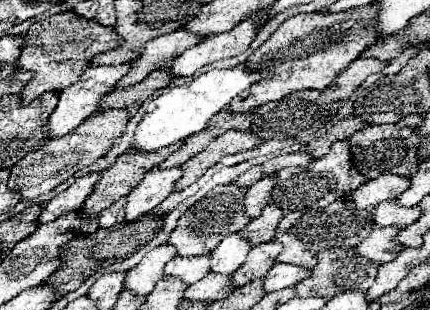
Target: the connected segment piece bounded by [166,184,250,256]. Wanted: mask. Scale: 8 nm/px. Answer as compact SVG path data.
M234 184L228 186L218 186L214 196L204 196L196 204L190 206L180 218L176 228L170 232L166 244L174 246L180 256L198 256L198 254L208 254L224 236L234 234L242 230L250 218L244 214L244 204L242 204L242 192L244 188L238 188Z

